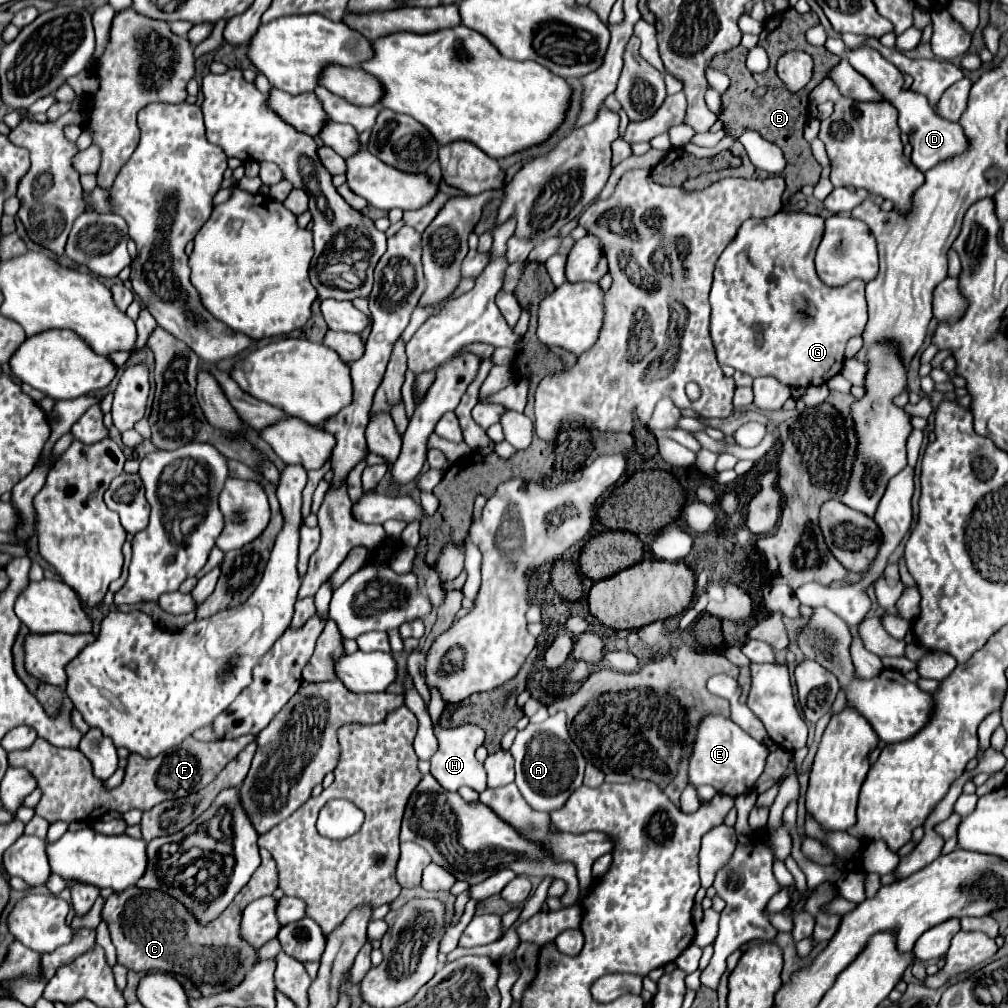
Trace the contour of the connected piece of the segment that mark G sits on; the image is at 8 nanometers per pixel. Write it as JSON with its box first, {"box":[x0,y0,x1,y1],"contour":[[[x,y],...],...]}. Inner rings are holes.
{"box":[711,211,867,387],"contour":[[[779,211],[773,217],[767,219],[749,219],[741,225],[741,229],[737,231],[735,239],[725,247],[725,253],[719,257],[717,265],[715,265],[715,275],[713,275],[713,287],[711,287],[711,337],[715,343],[715,351],[717,351],[717,359],[721,365],[729,365],[737,371],[743,371],[751,377],[775,377],[779,383],[787,385],[787,387],[811,387],[811,385],[823,385],[825,381],[829,381],[831,377],[835,377],[841,369],[843,369],[843,361],[845,361],[845,345],[851,337],[861,335],[863,327],[867,323],[867,299],[865,299],[865,285],[863,281],[851,281],[845,287],[839,289],[831,289],[827,285],[823,285],[823,281],[817,277],[815,273],[815,249],[823,237],[823,217],[817,215],[807,215],[807,213],[783,213]]]}

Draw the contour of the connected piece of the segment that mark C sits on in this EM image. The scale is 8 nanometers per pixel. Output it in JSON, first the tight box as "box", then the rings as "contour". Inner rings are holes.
{"box":[101,849,279,997],"contour":[[[261,849],[259,869],[235,895],[233,903],[207,925],[201,925],[181,901],[159,889],[131,887],[113,893],[105,901],[101,915],[109,925],[111,941],[117,949],[117,963],[133,971],[167,971],[183,975],[193,981],[205,997],[233,989],[259,963],[259,949],[241,937],[239,923],[243,909],[251,901],[267,895],[267,877],[279,877],[279,873],[271,853]]]}

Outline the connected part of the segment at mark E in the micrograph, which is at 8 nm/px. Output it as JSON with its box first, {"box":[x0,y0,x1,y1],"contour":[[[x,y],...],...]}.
{"box":[689,715,769,797],"contour":[[[721,715],[705,717],[697,733],[693,755],[689,759],[689,783],[695,787],[713,785],[719,793],[725,793],[731,797],[743,795],[753,789],[755,781],[763,773],[767,755],[769,755],[769,749],[763,743],[751,739],[731,719]]]}

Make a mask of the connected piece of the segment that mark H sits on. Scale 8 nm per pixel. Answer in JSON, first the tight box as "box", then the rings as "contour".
{"box":[429,687,487,793],"contour":[[[429,687],[429,693],[431,693],[431,699],[429,699],[429,715],[433,719],[433,729],[435,729],[435,735],[439,739],[439,749],[437,753],[431,757],[431,775],[437,779],[437,783],[447,789],[447,791],[457,791],[461,787],[471,787],[479,793],[483,793],[487,789],[487,783],[485,783],[485,769],[483,769],[483,763],[479,763],[475,759],[475,751],[479,745],[483,745],[485,741],[485,731],[479,729],[477,725],[463,725],[459,729],[441,729],[437,725],[437,719],[445,707],[445,701],[439,693],[439,689],[433,689]]]}

